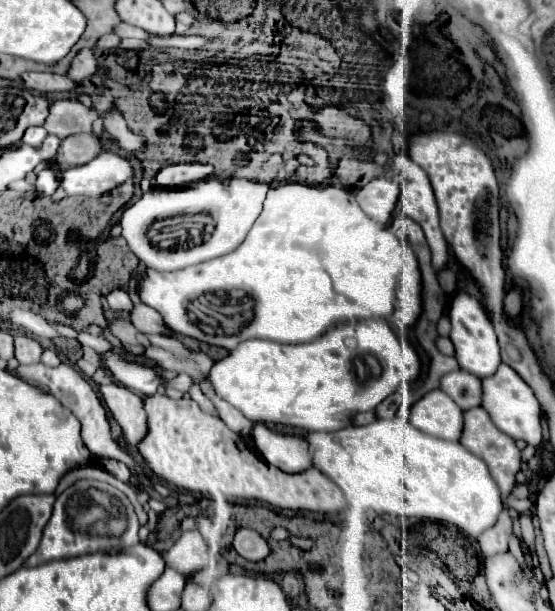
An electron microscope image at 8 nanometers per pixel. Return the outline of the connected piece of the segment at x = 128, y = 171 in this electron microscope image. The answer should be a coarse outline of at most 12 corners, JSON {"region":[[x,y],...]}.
{"region":[[102,151],[62,171],[66,195],[100,197],[132,177],[128,159]]}

